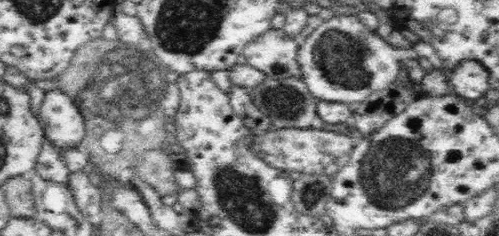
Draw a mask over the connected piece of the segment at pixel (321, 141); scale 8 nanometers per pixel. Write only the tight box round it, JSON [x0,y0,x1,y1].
[256,127,354,177]

